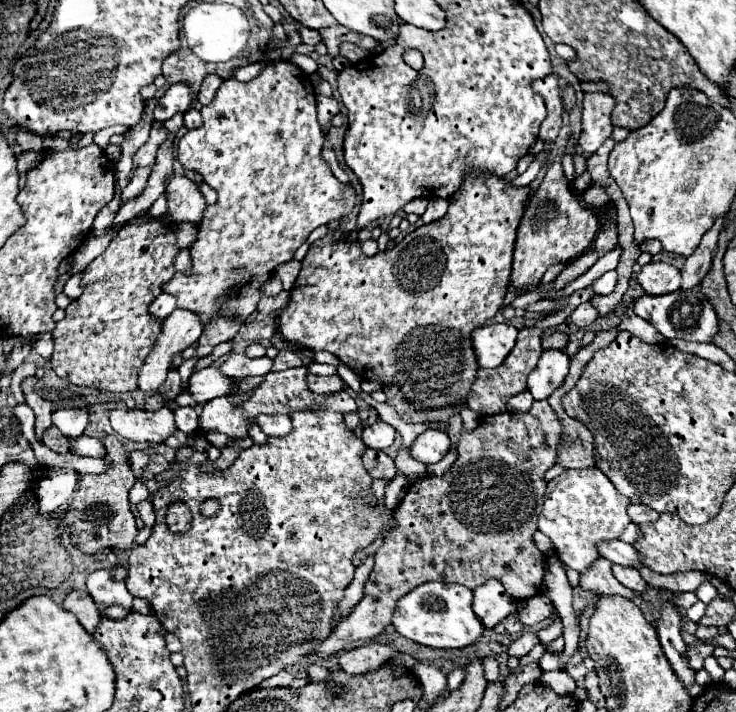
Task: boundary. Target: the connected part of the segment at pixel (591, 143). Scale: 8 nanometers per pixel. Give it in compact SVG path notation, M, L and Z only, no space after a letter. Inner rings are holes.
M604 92L586 94L584 112L582 112L582 132L578 138L578 146L590 154L594 154L610 136L612 136L612 110L614 98Z

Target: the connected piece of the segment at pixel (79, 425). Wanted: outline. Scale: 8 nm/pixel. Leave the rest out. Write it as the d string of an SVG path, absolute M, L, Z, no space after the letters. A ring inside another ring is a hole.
M56 410L52 414L52 422L64 436L76 440L84 434L84 428L88 424L88 414L86 410Z

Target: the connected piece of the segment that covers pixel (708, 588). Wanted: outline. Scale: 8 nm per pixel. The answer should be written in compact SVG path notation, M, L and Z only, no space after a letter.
M704 580L704 582L700 584L700 588L696 590L696 596L698 596L704 604L708 604L710 600L714 600L714 596L718 596L718 592L716 592L716 588L714 588L708 580Z

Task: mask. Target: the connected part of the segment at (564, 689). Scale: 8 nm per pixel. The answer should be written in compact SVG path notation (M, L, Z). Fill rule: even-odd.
M562 670L556 672L544 672L542 682L548 684L556 694L572 694L576 690L576 682Z

